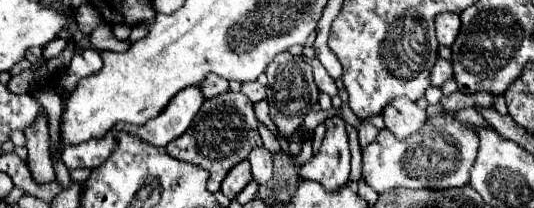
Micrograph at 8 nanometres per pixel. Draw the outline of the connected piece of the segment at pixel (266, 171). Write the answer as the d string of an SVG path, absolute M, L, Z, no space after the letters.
M256 147L248 155L248 161L252 163L252 175L258 185L264 185L272 177L272 153L266 147Z

